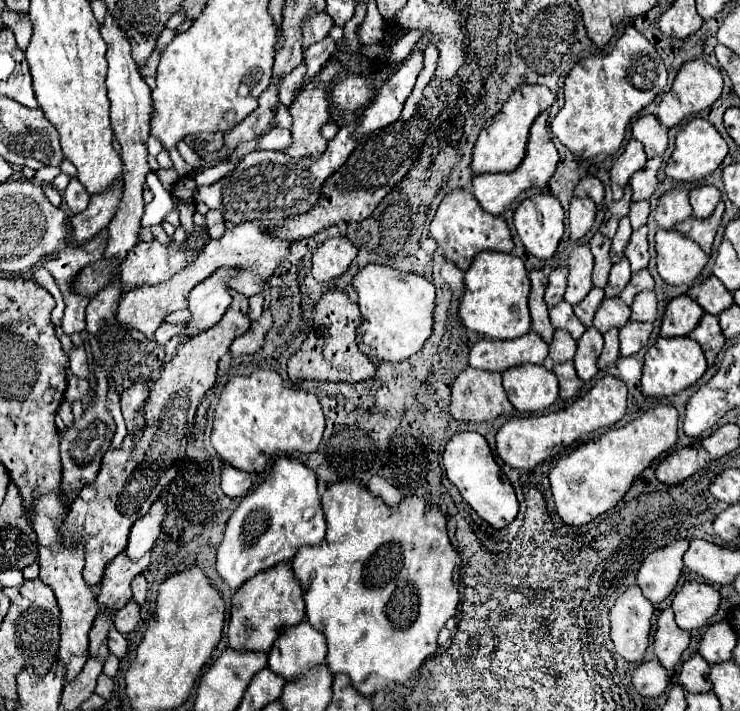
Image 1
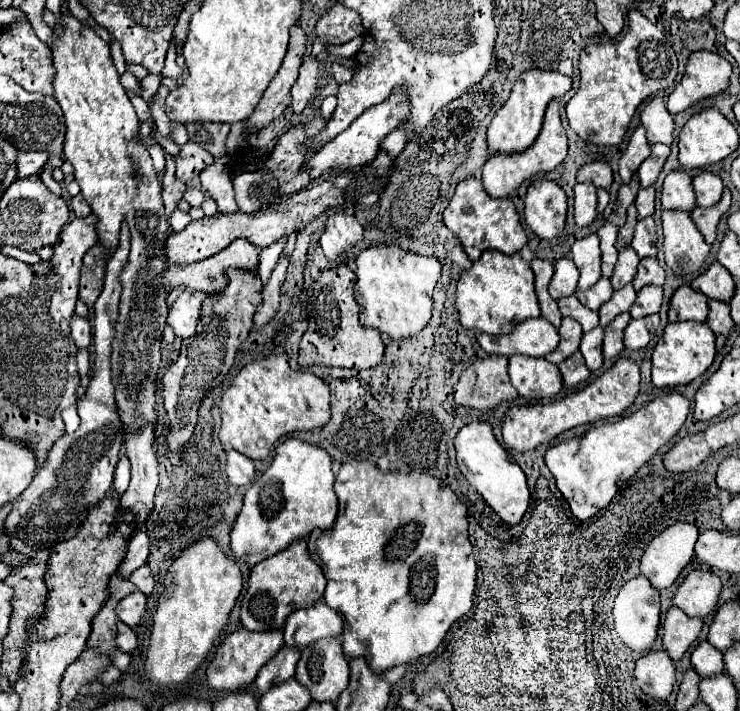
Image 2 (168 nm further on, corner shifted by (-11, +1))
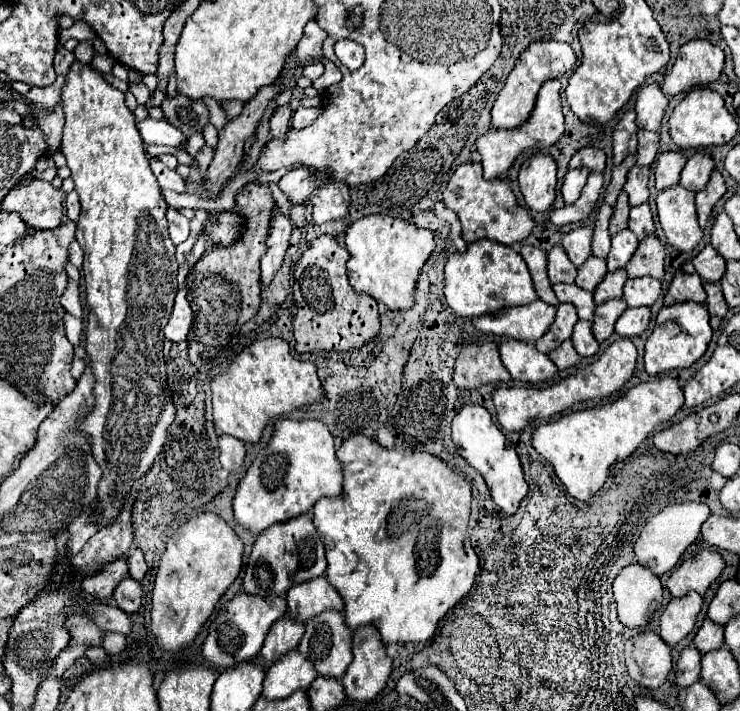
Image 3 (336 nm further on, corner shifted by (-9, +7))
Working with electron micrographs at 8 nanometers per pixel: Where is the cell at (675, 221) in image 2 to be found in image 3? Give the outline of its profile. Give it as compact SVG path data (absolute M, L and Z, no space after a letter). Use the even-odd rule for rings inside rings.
M681 185L661 191L657 197L657 213L667 237L667 245L675 251L693 251L703 239L703 231L697 225L693 191L683 189Z

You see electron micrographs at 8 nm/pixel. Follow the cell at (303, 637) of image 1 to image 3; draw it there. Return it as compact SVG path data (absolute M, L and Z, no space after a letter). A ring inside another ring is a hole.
M317 577L303 585L295 585L287 593L287 615L293 621L307 623L309 619L325 611L343 611L339 593L327 583L325 577Z

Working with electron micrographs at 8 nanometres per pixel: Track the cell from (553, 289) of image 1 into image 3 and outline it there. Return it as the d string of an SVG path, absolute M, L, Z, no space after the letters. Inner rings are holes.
M557 245L549 251L547 261L549 261L549 281L551 281L551 285L575 281L577 267L569 261L569 257L567 257L567 253L561 245Z

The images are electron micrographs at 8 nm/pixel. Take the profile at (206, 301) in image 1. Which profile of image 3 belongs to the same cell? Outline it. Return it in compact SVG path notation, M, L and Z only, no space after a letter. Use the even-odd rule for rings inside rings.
M181 287L177 297L175 297L175 305L173 305L173 311L171 311L171 319L169 323L165 325L165 337L173 343L181 343L185 341L189 329L191 329L191 321L193 321L193 311L191 311L191 305L187 301L187 289Z

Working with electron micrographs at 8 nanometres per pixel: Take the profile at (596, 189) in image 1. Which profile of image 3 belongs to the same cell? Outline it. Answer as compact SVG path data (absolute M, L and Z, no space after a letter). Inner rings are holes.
M583 147L579 149L571 161L569 161L569 167L571 169L579 169L579 167L587 167L591 171L597 171L597 173L603 173L605 171L605 153L601 149L595 149L595 147Z

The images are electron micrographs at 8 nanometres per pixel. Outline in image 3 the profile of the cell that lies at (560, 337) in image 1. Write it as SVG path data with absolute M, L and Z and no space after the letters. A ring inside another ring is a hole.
M561 303L561 305L557 307L557 317L555 317L553 327L549 329L549 333L545 333L545 337L541 337L541 341L535 343L537 351L549 353L549 351L557 349L563 341L571 339L573 327L575 327L577 321L579 321L579 317L577 317L575 307L569 305L569 303Z

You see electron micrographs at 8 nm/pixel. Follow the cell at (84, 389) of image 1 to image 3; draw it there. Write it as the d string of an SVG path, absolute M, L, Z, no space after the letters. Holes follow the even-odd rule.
M65 313L65 331L67 331L67 339L77 347L81 343L81 333L83 333L83 323L77 317L71 317Z

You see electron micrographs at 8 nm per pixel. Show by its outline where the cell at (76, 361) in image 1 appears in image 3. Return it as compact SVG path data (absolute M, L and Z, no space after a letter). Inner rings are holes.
M69 281L67 289L65 289L65 293L61 297L61 305L63 305L63 309L69 315L73 315L77 319L83 319L83 307L81 307L81 299L79 299L79 287L73 281Z

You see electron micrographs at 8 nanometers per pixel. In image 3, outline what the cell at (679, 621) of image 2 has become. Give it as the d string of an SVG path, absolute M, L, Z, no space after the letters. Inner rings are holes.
M687 593L681 599L671 599L661 615L661 623L659 623L661 639L667 645L675 647L687 633L693 631L701 605L703 601L697 593Z

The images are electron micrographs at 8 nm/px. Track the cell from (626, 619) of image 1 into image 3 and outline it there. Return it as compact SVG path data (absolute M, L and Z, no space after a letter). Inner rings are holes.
M639 563L625 567L613 581L617 617L627 629L641 629L661 607L661 581Z

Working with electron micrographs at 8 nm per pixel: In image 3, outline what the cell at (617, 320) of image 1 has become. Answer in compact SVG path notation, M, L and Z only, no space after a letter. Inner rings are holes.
M619 269L617 273L607 273L605 281L601 281L601 285L597 285L595 293L593 293L593 299L595 299L595 305L601 305L609 299L619 299L623 297L623 285L627 281L627 271L625 269Z

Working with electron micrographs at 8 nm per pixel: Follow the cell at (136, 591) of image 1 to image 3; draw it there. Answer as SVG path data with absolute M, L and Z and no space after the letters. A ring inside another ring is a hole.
M133 549L127 557L127 563L129 563L129 575L135 579L135 581L141 581L147 573L147 563L143 559L143 553L139 549Z

